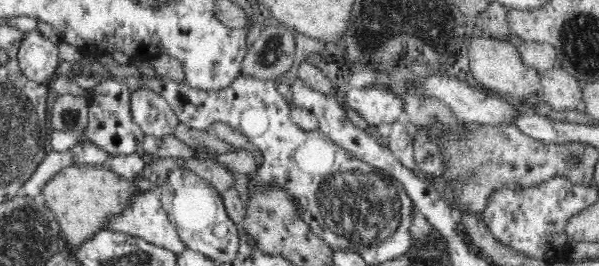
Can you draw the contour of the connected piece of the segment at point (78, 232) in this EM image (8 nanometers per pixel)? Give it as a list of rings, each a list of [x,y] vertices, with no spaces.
[[[159,158],[146,163],[140,176],[126,179],[112,170],[105,170],[97,165],[69,166],[59,172],[47,186],[43,197],[49,208],[59,217],[61,231],[69,243],[78,248],[95,238],[100,230],[107,229],[109,224],[119,218],[123,212],[133,208],[144,195],[158,191],[164,184],[167,173],[173,167],[181,166],[182,161],[174,158]]]

